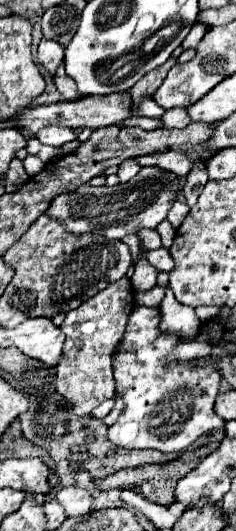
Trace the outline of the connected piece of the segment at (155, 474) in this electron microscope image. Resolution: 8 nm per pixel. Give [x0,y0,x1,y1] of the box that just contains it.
[102,443,218,505]

